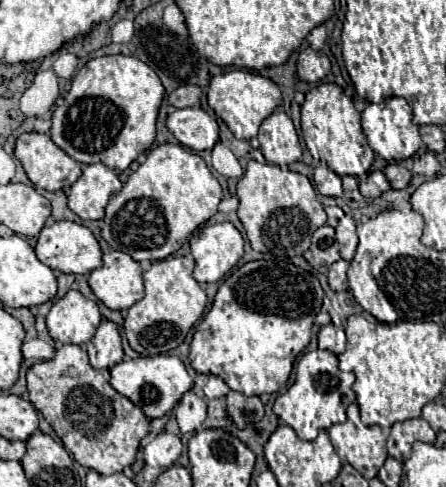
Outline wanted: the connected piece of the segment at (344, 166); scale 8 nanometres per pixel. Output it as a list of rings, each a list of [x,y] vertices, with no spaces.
[[[317,83],[305,93],[305,103],[301,105],[301,133],[312,157],[325,161],[341,177],[361,177],[373,163],[375,153],[363,137],[361,115],[337,83]]]

